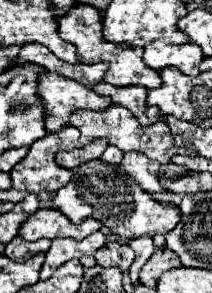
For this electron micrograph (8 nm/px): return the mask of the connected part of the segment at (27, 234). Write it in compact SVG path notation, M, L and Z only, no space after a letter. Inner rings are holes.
M38 209L36 213L32 213L32 217L28 217L28 221L24 221L24 225L20 225L20 237L24 237L26 241L38 241L42 237L84 239L100 227L102 225L96 219L88 219L76 225L68 221L68 217L64 217L64 213L60 213L58 209Z

